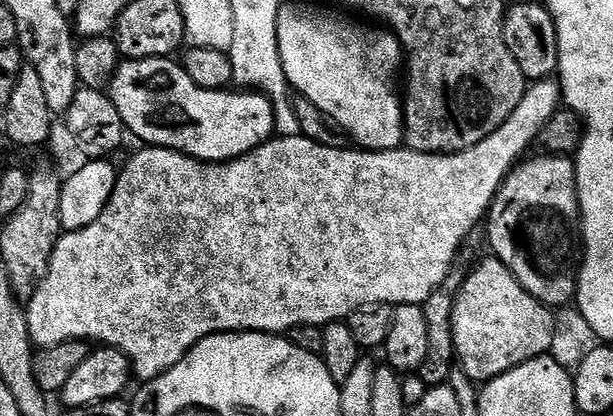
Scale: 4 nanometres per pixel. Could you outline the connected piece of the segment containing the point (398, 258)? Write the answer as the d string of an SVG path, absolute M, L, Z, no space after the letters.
M550 79L547 81L532 82L532 84L526 88L523 99L519 103L519 107L515 107L515 111L511 111L507 123L503 123L503 127L499 127L491 135L487 135L487 139L483 139L483 143L479 143L474 149L465 149L462 153L420 153L419 151L415 151L408 147L374 153L360 147L346 147L343 149L327 147L323 143L315 143L311 139L307 139L303 136L281 137L278 135L263 142L260 147L253 149L247 155L236 157L233 161L200 161L199 159L189 157L185 153L180 153L174 149L146 147L143 151L140 151L139 154L130 156L128 160L125 161L127 162L125 169L123 165L123 168L118 172L115 191L107 203L103 215L99 219L95 219L95 223L91 223L85 229L62 232L61 238L57 240L53 258L49 264L49 273L45 276L44 281L37 286L35 295L27 303L29 334L31 335L34 346L46 347L63 344L65 342L84 341L96 343L101 347L118 349L119 351L123 351L123 355L127 355L129 365L133 368L133 377L136 378L136 380L139 379L138 382L144 383L146 381L154 381L159 375L163 375L171 367L175 367L175 363L179 363L179 359L183 359L189 354L191 347L195 347L200 341L207 339L216 333L271 333L274 335L285 335L297 325L320 325L324 327L332 325L334 321L345 321L352 313L354 313L354 311L356 311L356 309L363 307L367 303L387 303L394 307L399 305L424 306L428 297L445 282L445 276L449 273L449 270L454 268L456 261L453 260L456 259L457 252L460 251L461 244L465 241L465 236L467 236L480 221L482 224L483 218L488 214L489 207L497 197L499 190L501 190L501 185L504 183L505 178L509 176L509 172L513 169L514 165L518 164L518 162L530 152L530 150L528 151L529 144L531 144L532 141L534 144L534 142L540 138L543 127L547 123L547 119L551 119L551 115L557 113L562 101L561 86L556 80Z

